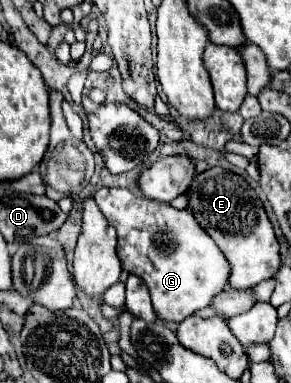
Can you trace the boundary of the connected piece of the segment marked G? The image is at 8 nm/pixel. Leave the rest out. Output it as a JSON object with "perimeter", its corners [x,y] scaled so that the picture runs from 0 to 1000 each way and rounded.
{"perimeter":[[[347,491],[320,517],[375,585],[402,601],[423,700],[512,747],[546,836],[636,836],[677,809],[711,804],[787,742],[794,695],[773,663],[684,590],[656,548],[608,548],[588,533],[512,522],[436,491]]]}

